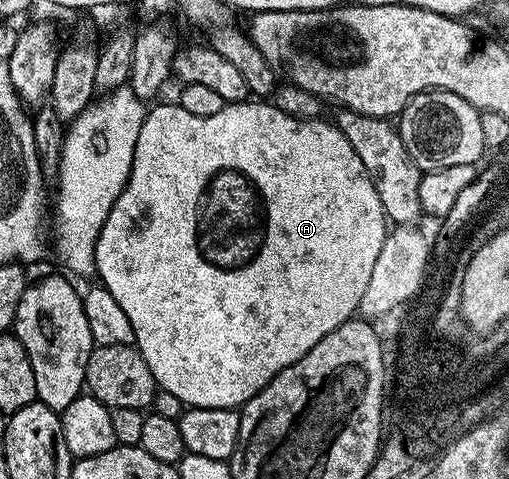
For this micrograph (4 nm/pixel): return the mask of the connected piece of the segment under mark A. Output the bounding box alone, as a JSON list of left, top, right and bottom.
[95,98,387,409]

